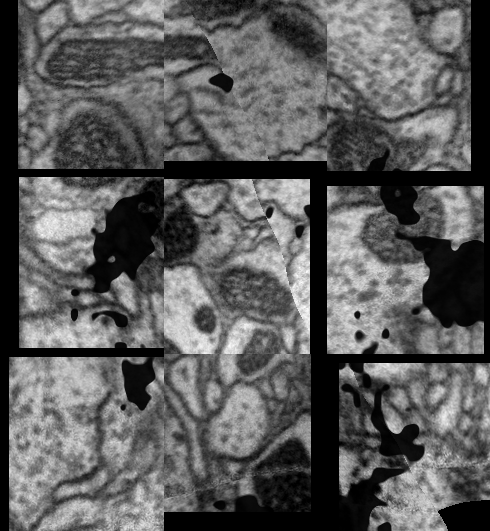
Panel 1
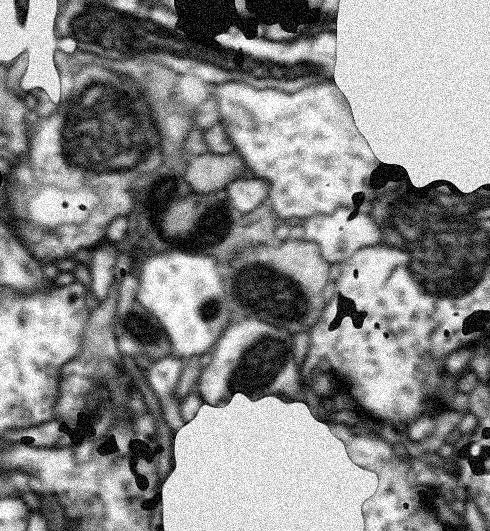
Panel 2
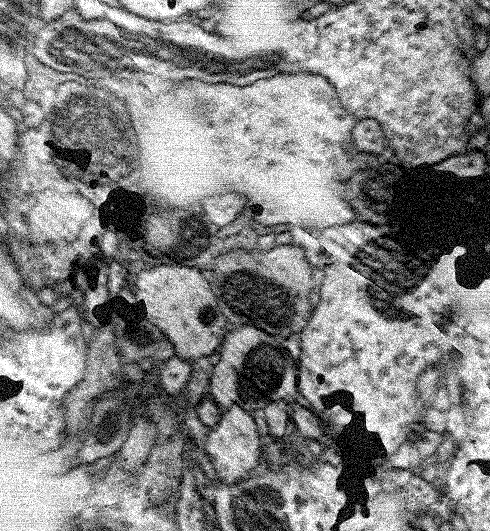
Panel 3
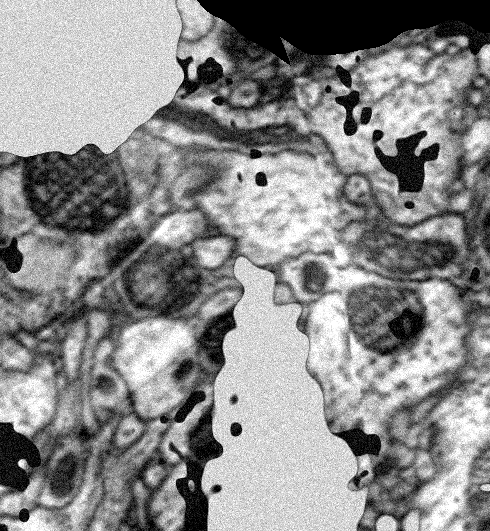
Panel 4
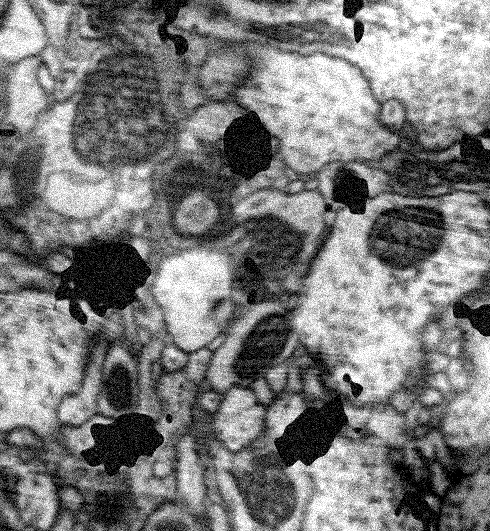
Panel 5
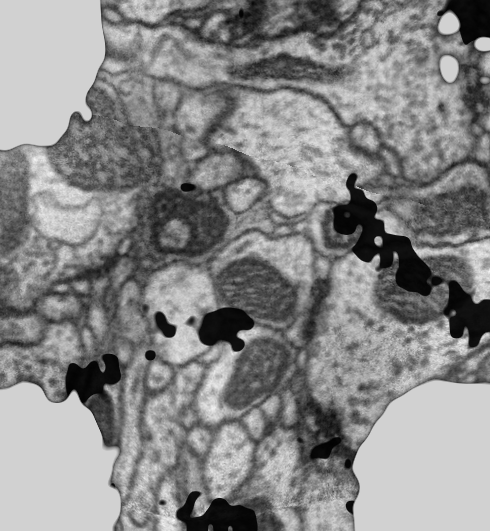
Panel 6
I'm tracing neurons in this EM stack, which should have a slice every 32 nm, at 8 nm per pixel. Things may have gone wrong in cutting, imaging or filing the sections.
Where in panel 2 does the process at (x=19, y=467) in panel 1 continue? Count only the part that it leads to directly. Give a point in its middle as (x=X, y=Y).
(x=7, y=366)

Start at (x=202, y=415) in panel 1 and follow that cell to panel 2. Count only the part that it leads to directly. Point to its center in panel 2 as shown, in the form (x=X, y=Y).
(x=164, y=376)

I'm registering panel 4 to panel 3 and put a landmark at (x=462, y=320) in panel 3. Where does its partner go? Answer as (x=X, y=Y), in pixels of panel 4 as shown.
(x=456, y=391)

